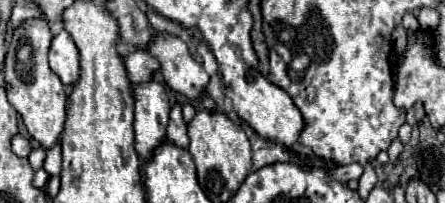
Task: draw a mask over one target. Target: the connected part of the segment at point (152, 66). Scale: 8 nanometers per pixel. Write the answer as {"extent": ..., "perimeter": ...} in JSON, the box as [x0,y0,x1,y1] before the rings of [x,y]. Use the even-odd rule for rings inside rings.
{"extent":[124,51,160,85],"perimeter":[[[134,51],[130,57],[124,57],[124,65],[132,85],[148,81],[152,73],[160,69],[158,61],[154,61],[154,57],[150,57],[150,53],[144,53],[144,51]]]}

